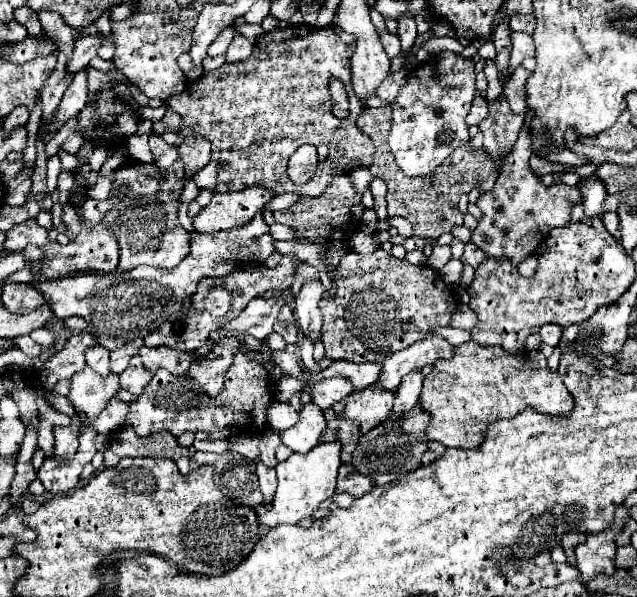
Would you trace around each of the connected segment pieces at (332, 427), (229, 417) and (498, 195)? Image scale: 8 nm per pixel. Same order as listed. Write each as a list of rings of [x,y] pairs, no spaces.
[[[334,415],[328,417],[328,427],[322,433],[322,441],[340,441],[342,443],[342,463],[350,463],[352,451],[356,449],[360,437],[360,425],[342,421]]]
[[[240,351],[228,369],[224,391],[216,399],[208,399],[196,387],[196,383],[188,381],[184,375],[172,375],[168,371],[156,371],[152,381],[144,387],[142,395],[128,403],[128,413],[122,427],[132,427],[138,437],[148,437],[156,431],[170,431],[174,437],[180,437],[186,431],[198,433],[214,433],[224,427],[236,427],[246,433],[262,433],[266,429],[266,409],[272,401],[272,389],[264,387],[264,367],[248,355],[248,351]]]
[[[526,111],[526,123],[520,131],[516,147],[512,149],[512,155],[508,155],[508,159],[504,161],[504,167],[494,187],[476,201],[482,211],[482,219],[478,221],[478,227],[472,231],[470,239],[488,257],[510,257],[514,265],[532,255],[554,227],[564,227],[570,221],[572,207],[580,203],[580,187],[544,187],[540,179],[532,173],[528,165],[528,159],[532,155],[532,143],[528,143],[528,119],[532,119],[532,111]]]

